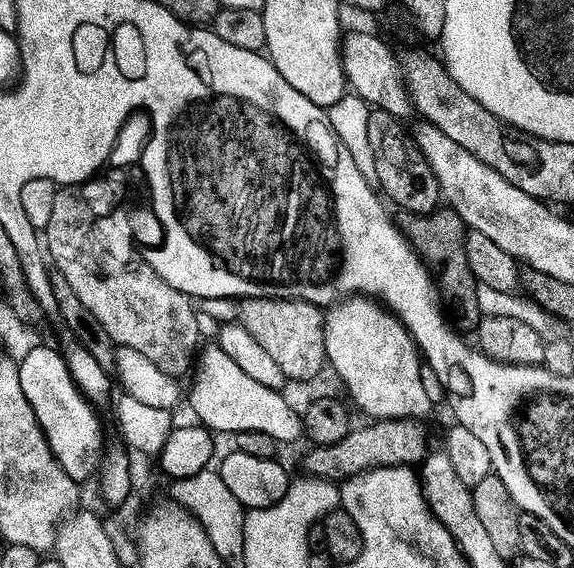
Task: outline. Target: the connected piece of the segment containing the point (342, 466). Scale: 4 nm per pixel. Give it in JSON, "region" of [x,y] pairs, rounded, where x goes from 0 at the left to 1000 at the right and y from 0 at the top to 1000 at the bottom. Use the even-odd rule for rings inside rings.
{"region":[[[664,736],[638,746],[645,748],[611,754],[589,780],[538,789],[526,808],[528,831],[585,850],[641,826],[686,819],[714,822],[740,810],[739,759],[723,736]]]}

